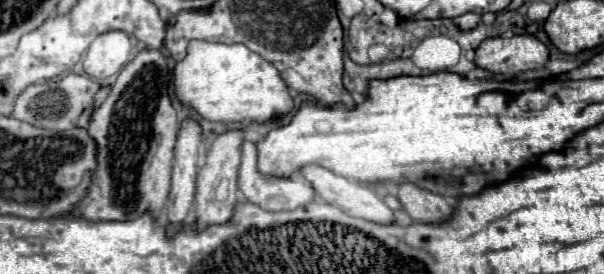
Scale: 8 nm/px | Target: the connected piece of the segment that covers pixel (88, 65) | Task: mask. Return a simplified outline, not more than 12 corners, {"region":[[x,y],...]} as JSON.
{"region":[[100,34],[88,48],[84,72],[110,78],[126,66],[130,36]]}

